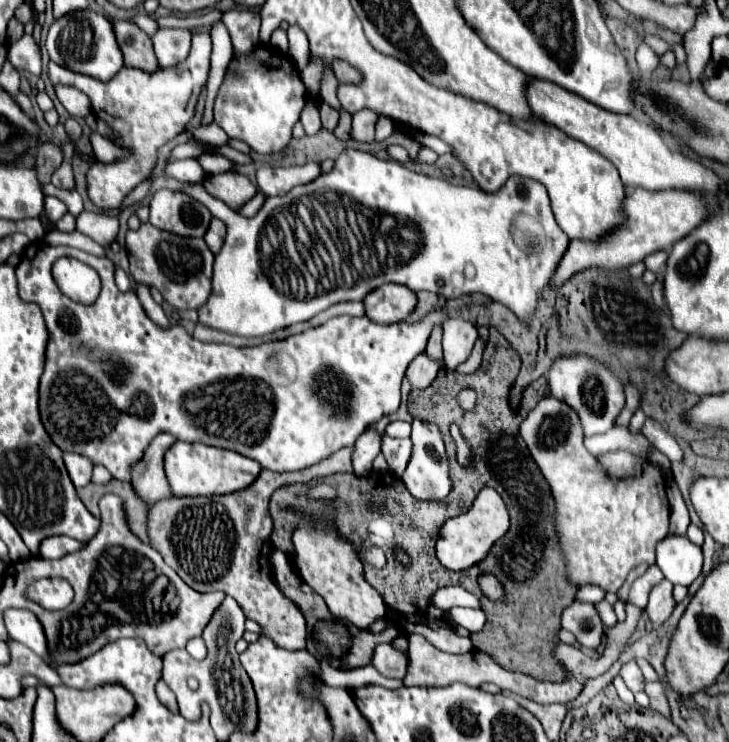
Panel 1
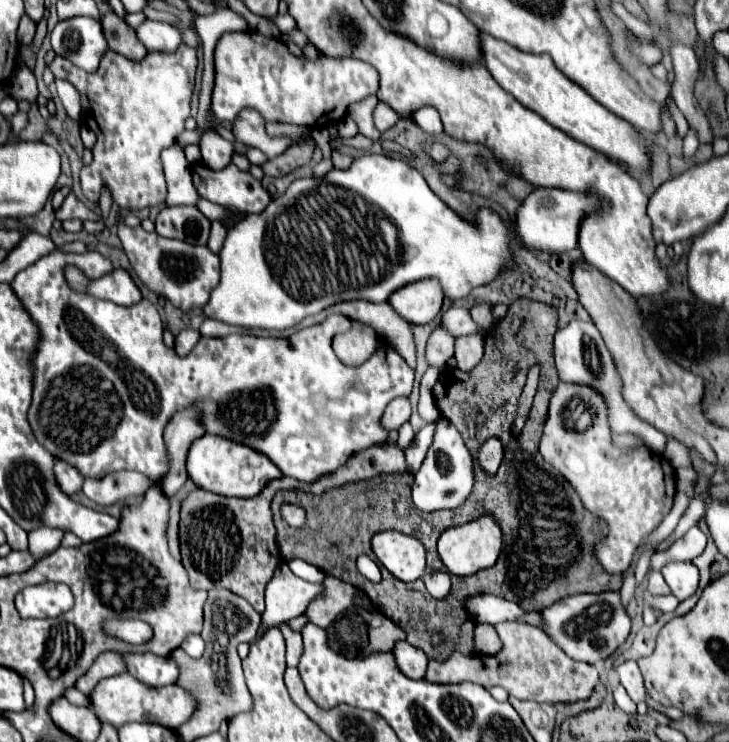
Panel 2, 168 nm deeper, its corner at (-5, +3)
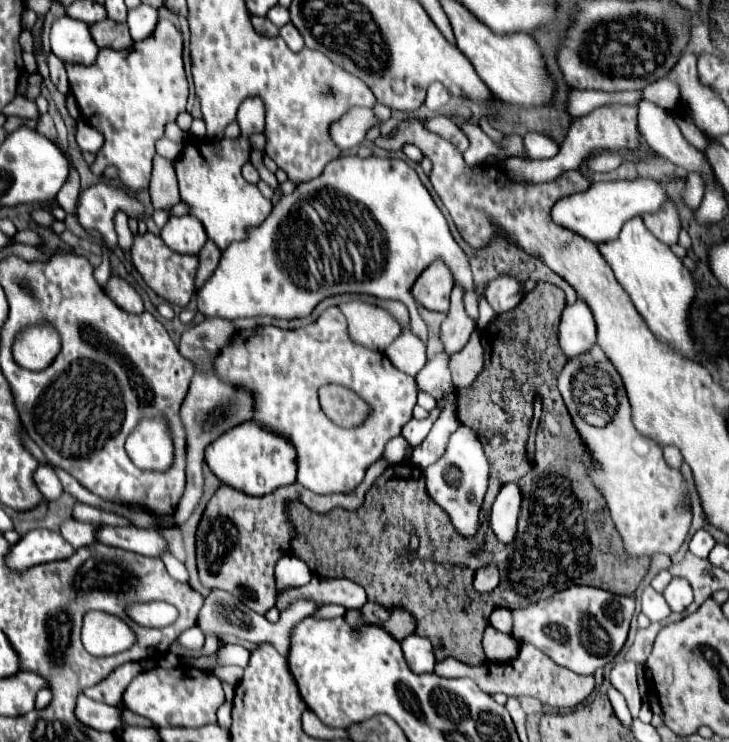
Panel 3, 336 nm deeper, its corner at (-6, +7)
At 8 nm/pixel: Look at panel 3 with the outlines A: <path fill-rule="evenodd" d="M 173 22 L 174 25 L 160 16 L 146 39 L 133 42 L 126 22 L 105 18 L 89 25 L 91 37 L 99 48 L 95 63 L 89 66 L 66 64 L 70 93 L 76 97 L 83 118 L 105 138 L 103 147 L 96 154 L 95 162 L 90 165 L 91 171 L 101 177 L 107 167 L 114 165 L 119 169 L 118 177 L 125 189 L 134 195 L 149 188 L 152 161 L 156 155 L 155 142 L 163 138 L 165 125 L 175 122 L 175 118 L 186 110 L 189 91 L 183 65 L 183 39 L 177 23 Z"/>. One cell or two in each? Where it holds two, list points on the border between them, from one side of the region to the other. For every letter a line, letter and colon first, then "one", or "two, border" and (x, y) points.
A: two, border (133, 44), (122, 49), (104, 47), (99, 50)

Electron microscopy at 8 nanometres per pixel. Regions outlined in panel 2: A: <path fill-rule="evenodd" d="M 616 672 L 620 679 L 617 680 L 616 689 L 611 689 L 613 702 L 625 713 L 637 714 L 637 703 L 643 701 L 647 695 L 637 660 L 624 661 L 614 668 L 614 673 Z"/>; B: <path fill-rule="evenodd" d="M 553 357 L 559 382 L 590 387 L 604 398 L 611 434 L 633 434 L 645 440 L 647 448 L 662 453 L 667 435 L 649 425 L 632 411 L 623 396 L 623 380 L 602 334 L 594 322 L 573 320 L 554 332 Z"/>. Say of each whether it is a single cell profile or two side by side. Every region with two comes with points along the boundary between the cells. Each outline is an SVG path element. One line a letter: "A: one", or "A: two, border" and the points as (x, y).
A: two, border (617, 683), (624, 688), (636, 704)
B: one

